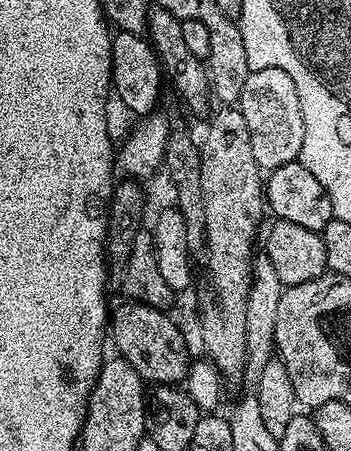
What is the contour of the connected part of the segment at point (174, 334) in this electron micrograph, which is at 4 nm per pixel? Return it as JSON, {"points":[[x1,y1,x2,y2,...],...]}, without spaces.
{"points":[[121,301,111,311,111,343,117,346,116,354,139,373,149,385,177,385,189,374,191,358,181,327,169,313,151,305]]}

